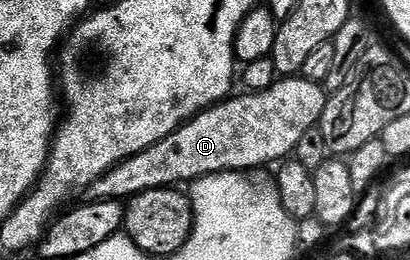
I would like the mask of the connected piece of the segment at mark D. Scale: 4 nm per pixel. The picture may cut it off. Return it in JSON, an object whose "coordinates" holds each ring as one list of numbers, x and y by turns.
{"coordinates":[[283,76,263,90,216,102,165,136,165,140,118,162,87,187,86,201,128,200,149,189,178,187,179,182,190,184,207,174,255,172,251,170,258,166,282,163,294,155,301,136,318,127,329,97,323,88,302,76]]}

